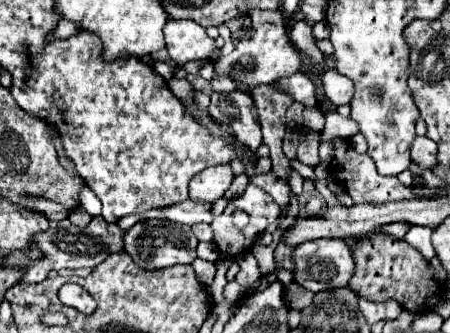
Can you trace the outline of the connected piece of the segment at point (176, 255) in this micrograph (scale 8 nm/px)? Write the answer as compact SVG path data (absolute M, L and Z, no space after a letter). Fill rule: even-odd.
M148 221L136 223L124 237L124 249L134 259L134 263L142 269L164 269L172 265L190 265L196 259L198 239L190 231L190 227L182 227L172 221Z

